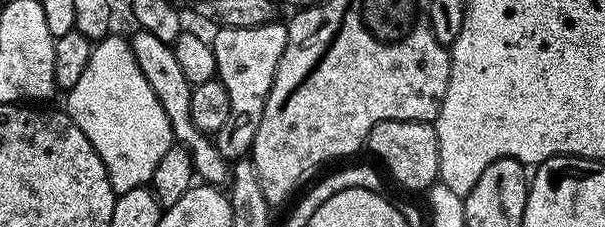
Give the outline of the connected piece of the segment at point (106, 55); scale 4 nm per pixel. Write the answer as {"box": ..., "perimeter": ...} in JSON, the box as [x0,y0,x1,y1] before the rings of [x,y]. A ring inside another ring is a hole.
{"box":[63,46,174,195],"perimeter":[[[94,46],[91,61],[87,61],[87,69],[79,77],[79,82],[67,93],[69,99],[63,104],[64,110],[83,129],[83,137],[91,141],[95,153],[103,161],[107,169],[107,177],[111,181],[114,195],[127,193],[127,189],[143,187],[153,182],[155,165],[159,165],[163,153],[174,146],[173,130],[167,121],[167,113],[163,113],[163,105],[153,103],[155,93],[151,93],[151,85],[147,83],[113,83],[113,47]]]}

